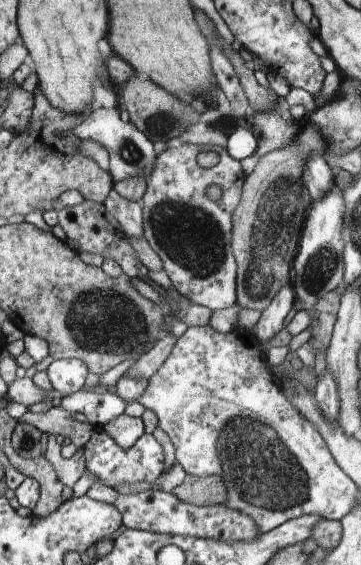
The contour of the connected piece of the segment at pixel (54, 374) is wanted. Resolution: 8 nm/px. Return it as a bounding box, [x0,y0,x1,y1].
[47,358,89,396]

